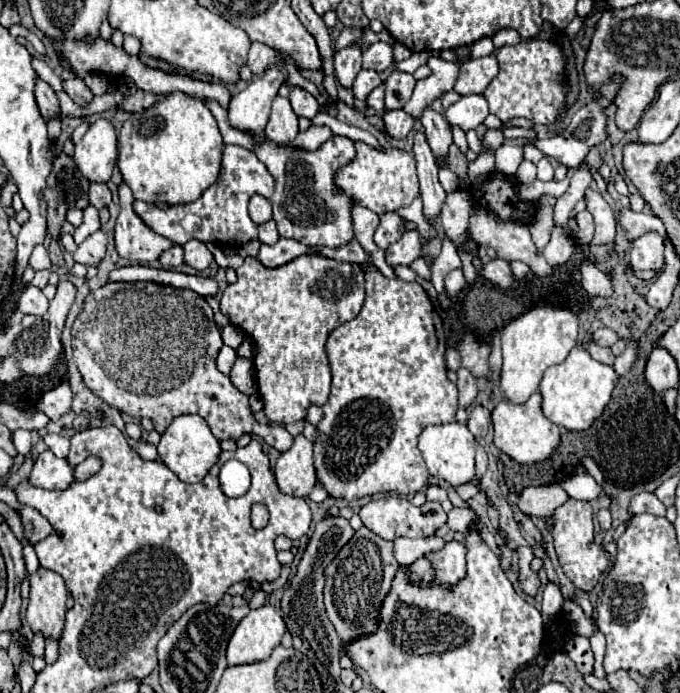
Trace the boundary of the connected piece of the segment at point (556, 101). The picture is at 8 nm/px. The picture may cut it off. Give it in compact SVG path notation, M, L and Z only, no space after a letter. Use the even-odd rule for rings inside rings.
M521 41L519 45L497 49L495 55L499 59L501 71L483 93L489 101L489 111L503 123L513 117L533 119L535 125L553 123L559 105L567 97L567 87L559 85L559 79L565 77L565 59L559 45L553 41Z

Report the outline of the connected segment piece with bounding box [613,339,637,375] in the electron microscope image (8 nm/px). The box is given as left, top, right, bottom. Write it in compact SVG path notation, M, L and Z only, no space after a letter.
M631 339L631 341L627 341L627 349L621 355L617 355L617 359L615 359L613 369L617 371L617 375L625 375L629 371L629 367L635 363L635 357L637 357L637 341Z

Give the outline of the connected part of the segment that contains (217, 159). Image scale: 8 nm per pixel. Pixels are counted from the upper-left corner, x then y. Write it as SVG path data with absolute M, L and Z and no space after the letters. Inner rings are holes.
M177 91L167 95L165 101L133 113L119 131L117 147L117 165L135 199L185 205L199 199L217 181L225 143L211 111L199 99Z

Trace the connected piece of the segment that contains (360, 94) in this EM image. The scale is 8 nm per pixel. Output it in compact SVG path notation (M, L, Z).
M363 69L363 71L359 71L359 75L357 75L357 79L355 79L355 83L353 83L353 95L357 97L357 99L365 99L375 87L379 87L383 81L381 81L381 77L379 77L379 73L377 71L369 71L369 69Z

